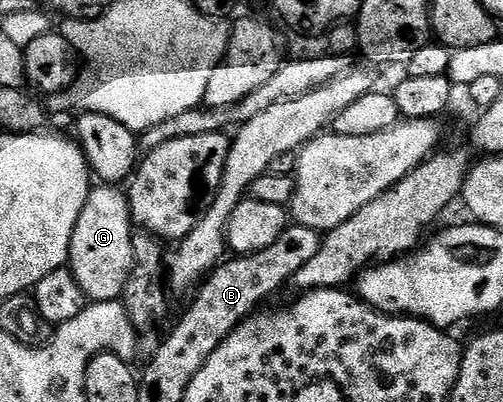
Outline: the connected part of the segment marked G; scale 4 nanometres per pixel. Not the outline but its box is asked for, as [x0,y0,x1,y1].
[70,185,136,303]

